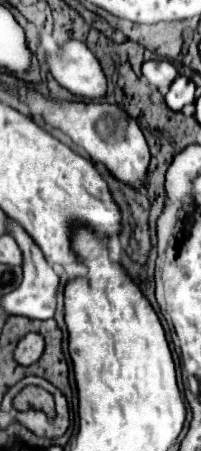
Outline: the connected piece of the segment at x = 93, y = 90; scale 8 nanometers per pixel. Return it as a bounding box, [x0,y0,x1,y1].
[46,40,106,98]

